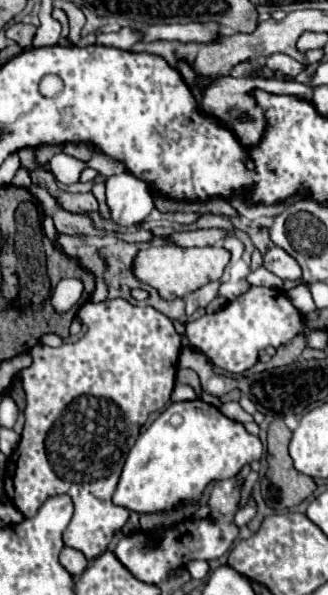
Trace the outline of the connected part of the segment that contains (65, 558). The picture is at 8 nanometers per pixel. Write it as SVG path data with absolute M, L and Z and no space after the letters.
M63 547L59 553L59 563L71 573L71 575L81 575L87 567L87 559L81 551L73 549L73 547Z

